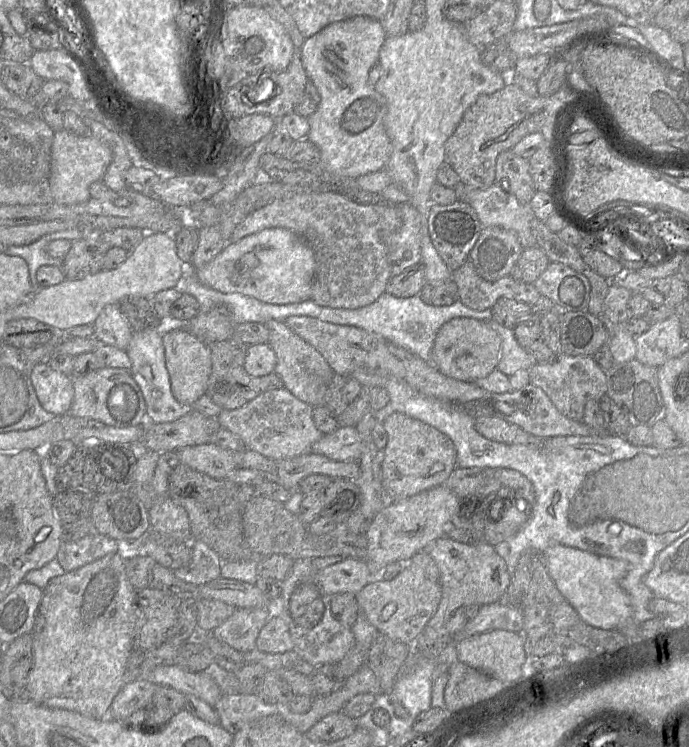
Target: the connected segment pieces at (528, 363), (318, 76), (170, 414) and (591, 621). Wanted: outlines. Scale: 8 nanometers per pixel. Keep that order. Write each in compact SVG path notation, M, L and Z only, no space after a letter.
M493 320L482 321L495 330L501 339L500 356L497 369L510 377L520 370L527 370L535 365L532 356L530 356L518 343L514 331L511 328L505 328Z
M355 16L352 18L333 22L325 26L316 34L312 35L309 38L305 38L305 41L300 48L300 57L304 69L307 73L309 80L314 84L320 96L320 102L316 111L308 117L310 129L305 139L310 140L318 147L321 155L319 164L326 171L328 171L334 176L340 178L357 179L360 176L385 169L386 165L390 160L392 154L392 144L384 127L384 117L387 111L386 100L380 93L375 90L374 86L370 85L368 82L370 69L379 61L379 52L384 43L385 38L386 32L381 21L367 16Z
M147 328L134 331L126 349L131 360L131 375L140 387L146 403L147 421L154 424L174 422L192 409L182 405L172 394L162 335L163 329Z
M565 545L550 546L541 556L555 586L584 622L596 628L616 630L622 626L623 622L632 617L630 598L620 586L620 580L627 572L625 561Z

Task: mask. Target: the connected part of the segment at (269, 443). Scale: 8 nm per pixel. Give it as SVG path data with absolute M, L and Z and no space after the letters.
M281 388L260 394L240 409L222 409L216 419L222 428L239 436L247 449L282 461L311 453L313 444L321 439L323 434L313 421L313 408Z

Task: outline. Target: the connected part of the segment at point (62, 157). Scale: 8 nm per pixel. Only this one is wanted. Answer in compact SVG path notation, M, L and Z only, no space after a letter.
M63 129L55 132L49 178L54 202L60 205L71 205L88 201L91 198L90 185L102 181L112 159L112 150L89 134L76 136Z

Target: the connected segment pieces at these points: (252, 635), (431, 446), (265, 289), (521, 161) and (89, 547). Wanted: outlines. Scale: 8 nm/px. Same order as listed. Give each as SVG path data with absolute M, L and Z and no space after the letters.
M236 608L236 611L211 633L234 650L245 654L256 649L256 640L270 618L270 611L262 608Z
M399 412L386 415L381 422L387 433L387 444L381 453L381 480L392 500L442 486L456 469L454 444L434 427Z
M268 228L239 241L229 241L213 260L196 269L195 275L203 285L222 293L240 293L271 304L295 304L311 299L315 268L314 251L301 237L285 228Z
M511 150L502 152L496 160L495 184L524 205L529 205L537 192L529 172L529 159L517 156Z
M98 533L77 541L63 541L56 555L64 571L71 572L110 553L123 552L123 544Z

